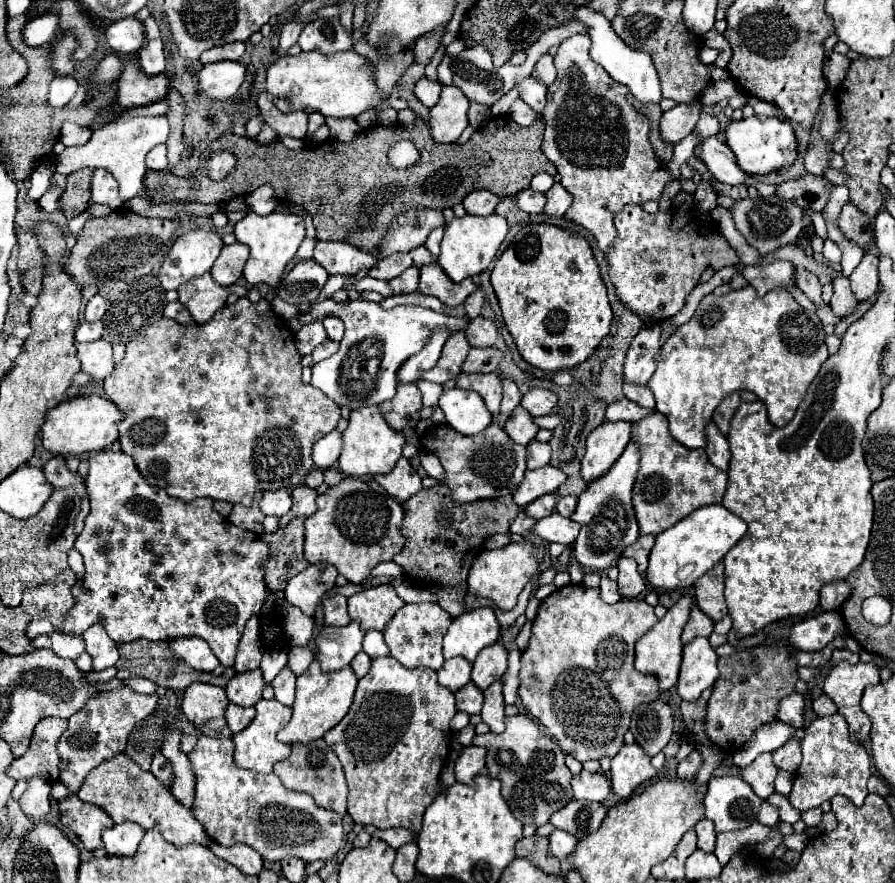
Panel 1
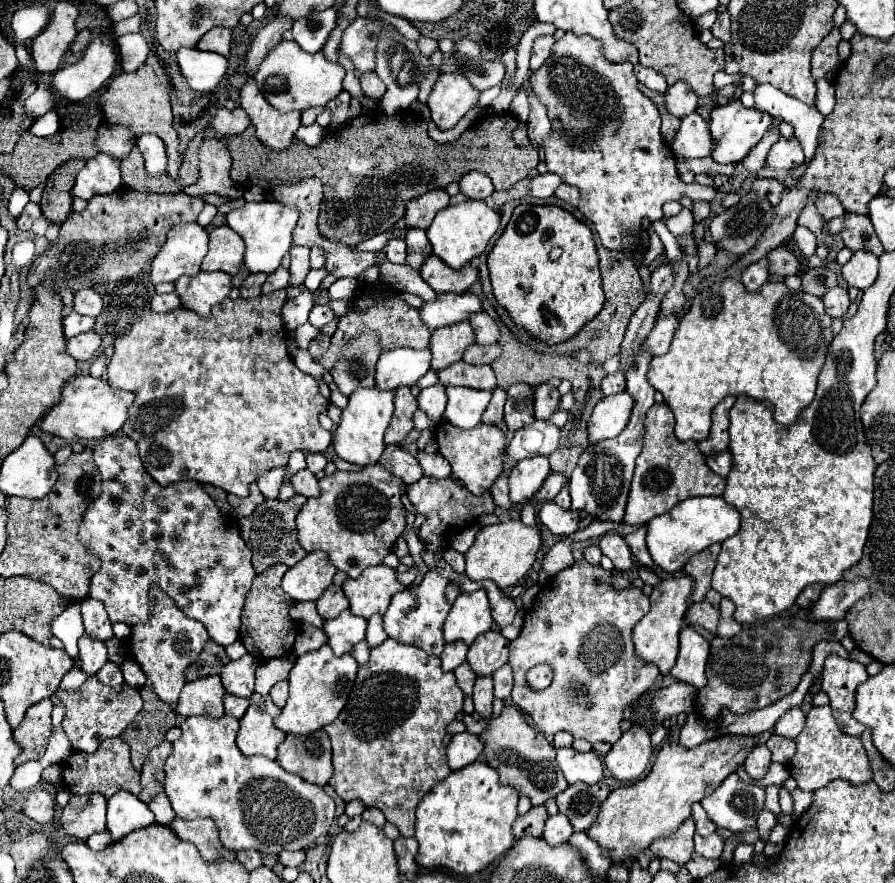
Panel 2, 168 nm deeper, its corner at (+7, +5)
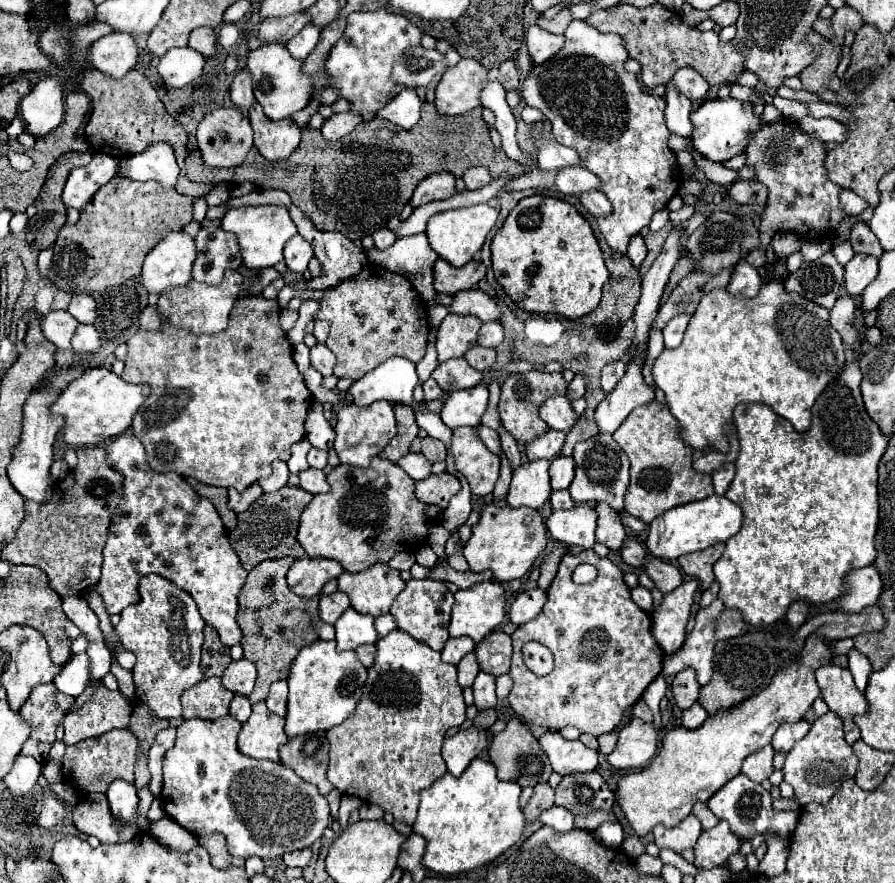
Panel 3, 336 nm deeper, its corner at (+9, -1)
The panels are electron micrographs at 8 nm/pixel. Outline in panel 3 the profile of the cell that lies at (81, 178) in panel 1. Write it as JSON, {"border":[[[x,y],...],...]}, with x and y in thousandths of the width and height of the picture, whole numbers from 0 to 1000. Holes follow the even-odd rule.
{"border":[[[76,172],[76,174],[69,174],[58,188],[56,188],[56,195],[54,195],[54,202],[45,215],[45,222],[40,224],[38,233],[40,233],[40,242],[31,249],[31,256],[29,256],[29,274],[40,281],[40,283],[49,283],[49,281],[58,281],[60,274],[63,274],[63,267],[67,263],[67,258],[74,254],[74,233],[67,229],[67,220],[69,220],[69,213],[72,213],[72,206],[76,202],[76,193],[85,190],[85,188],[96,188],[98,183],[103,181],[103,174],[101,172]]]}

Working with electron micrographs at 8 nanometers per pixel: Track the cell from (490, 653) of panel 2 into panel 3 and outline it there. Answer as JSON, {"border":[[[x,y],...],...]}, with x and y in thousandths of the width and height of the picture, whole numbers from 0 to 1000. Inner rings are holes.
{"border":[[[554,713],[541,723],[541,727],[532,729],[532,745],[541,761],[552,766],[565,763],[570,759],[572,743],[572,725],[561,713]]]}

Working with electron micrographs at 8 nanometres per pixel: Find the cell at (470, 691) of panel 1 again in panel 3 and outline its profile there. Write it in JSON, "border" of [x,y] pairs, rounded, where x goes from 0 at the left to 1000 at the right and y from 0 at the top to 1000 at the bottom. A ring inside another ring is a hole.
{"border":[[[523,738],[514,747],[514,752],[512,752],[512,772],[514,772],[514,777],[516,779],[527,777],[527,772],[530,772],[530,768],[532,768],[534,761],[536,761],[536,754],[532,750],[532,741],[530,738]]]}

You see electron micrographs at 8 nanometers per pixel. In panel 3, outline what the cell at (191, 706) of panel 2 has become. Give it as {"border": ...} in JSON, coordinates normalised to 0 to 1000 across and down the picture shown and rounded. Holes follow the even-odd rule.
{"border":[[[230,768],[203,786],[206,815],[226,813],[241,815],[255,809],[259,784],[246,775],[246,768]]]}

